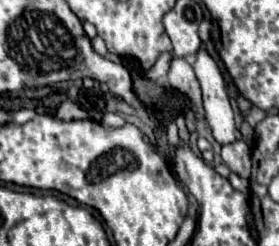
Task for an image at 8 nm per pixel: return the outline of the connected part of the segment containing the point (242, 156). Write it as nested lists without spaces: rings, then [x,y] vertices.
[[[236,138],[232,144],[222,146],[222,160],[232,172],[242,178],[250,178],[250,148],[242,138]]]

